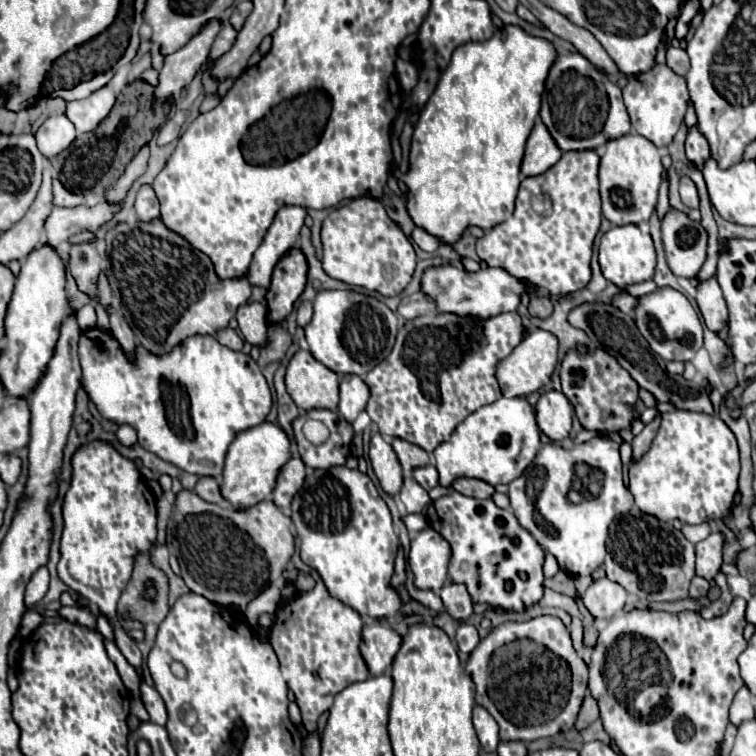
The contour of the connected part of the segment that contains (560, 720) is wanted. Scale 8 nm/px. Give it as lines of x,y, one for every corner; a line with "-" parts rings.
546,616
546,646
548,650
554,648
552,654
558,656
558,662
534,662
534,668
530,672
520,672
506,676
504,674
496,680
492,676
492,670
488,668
492,652
504,644
510,644
520,638
536,638
542,630
542,622
528,620
528,622
504,622
498,628
494,628
470,654
470,660
466,664
466,672
472,676
476,684
476,702
484,706
494,720
500,726
500,740
520,740
520,742
532,742
538,738
548,738
558,732
566,732
574,726
578,710
582,706
584,694
586,694
586,682
588,682
588,666
586,662
576,654
572,646
572,638
568,628
562,624
556,616

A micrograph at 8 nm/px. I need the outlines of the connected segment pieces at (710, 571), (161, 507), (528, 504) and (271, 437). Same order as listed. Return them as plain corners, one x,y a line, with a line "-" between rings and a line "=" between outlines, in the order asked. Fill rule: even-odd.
712,532
706,540
696,544
696,576
714,580
716,572
722,566
722,544
724,536
720,532
=
171,491
164,493
157,501
157,538
158,544
166,542
166,529
172,515
175,498
=
592,438
584,444
576,444
572,448
564,448
558,444
544,444
534,462
524,470
520,478
510,482
508,496
512,510
518,518
518,522
534,534
534,538
540,542
540,546
554,554
560,568
568,572
570,576
588,576
592,574
606,556
606,536
610,522
622,514
628,512
634,504
632,494
624,488
622,480
622,460
620,460
620,444
608,440
608,438
=
262,422
254,428
240,432
228,448
220,494
226,502
230,502
236,510
246,510
266,498
272,498
272,490
276,484
278,470
292,458
290,454
290,440
278,424

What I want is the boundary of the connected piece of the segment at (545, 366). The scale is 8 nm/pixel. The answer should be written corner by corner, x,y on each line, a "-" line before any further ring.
532,330
526,340
522,340
510,356
506,356
496,366
496,378
498,386
502,390
502,396
514,398
514,396
528,396
530,392
538,390
540,386
548,384
552,370
558,364
558,340
546,332
546,330

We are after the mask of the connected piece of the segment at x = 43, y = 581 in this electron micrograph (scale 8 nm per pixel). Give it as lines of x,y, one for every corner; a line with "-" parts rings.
42,566
34,572
34,576
30,578
30,582
26,586
26,594
24,594
26,606
32,608
36,602
40,602
44,598
46,592
48,592
48,568

